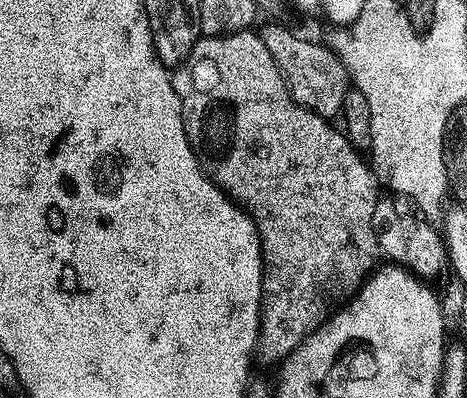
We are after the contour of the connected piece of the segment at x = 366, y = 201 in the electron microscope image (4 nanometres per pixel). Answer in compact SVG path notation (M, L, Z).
M240 31L227 33L224 36L202 36L187 59L176 66L172 74L173 86L181 100L181 110L185 116L187 139L195 151L202 169L215 185L229 194L257 225L257 234L261 236L261 255L263 258L263 276L261 279L261 335L259 338L259 357L265 361L280 363L297 348L304 337L311 335L328 317L333 316L365 281L371 270L378 264L379 250L377 233L373 230L372 213L379 200L379 182L370 166L363 165L360 154L353 144L345 138L344 132L337 129L326 118L315 115L309 109L304 109L289 93L285 86L285 77L279 71L271 51L267 51L267 43L263 43L260 32Z

